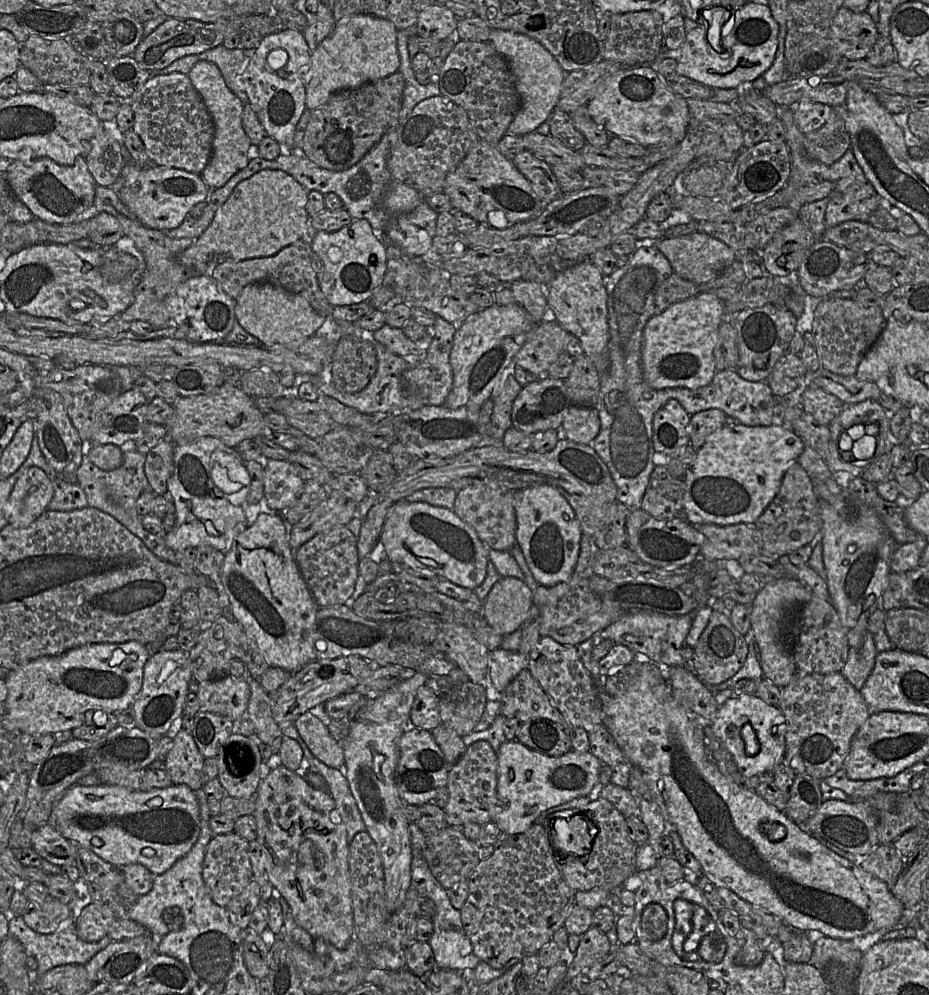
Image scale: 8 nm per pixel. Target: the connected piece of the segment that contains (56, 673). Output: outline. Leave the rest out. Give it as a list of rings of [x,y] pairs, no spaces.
[[[136,641],[89,643],[56,656],[43,656],[12,671],[4,678],[8,697],[4,714],[28,734],[54,734],[73,730],[94,710],[120,712],[132,704],[143,683],[143,671],[152,651]]]

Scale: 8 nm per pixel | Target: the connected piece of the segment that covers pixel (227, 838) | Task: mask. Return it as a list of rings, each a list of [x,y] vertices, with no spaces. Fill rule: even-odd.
[[[235,832],[216,835],[210,840],[203,860],[203,880],[214,903],[227,907],[253,879],[248,855],[249,842]]]

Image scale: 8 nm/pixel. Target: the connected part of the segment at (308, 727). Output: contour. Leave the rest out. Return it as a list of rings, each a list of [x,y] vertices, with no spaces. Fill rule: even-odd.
[[[320,708],[310,709],[300,715],[294,721],[294,726],[315,757],[329,767],[342,768],[345,764],[343,744],[332,737],[327,721],[318,716]]]

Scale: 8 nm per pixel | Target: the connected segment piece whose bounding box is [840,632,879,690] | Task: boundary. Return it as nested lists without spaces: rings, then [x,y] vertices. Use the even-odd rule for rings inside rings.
[[[867,632],[860,647],[849,648],[847,661],[840,673],[857,690],[861,690],[873,670],[878,653],[873,634]]]

